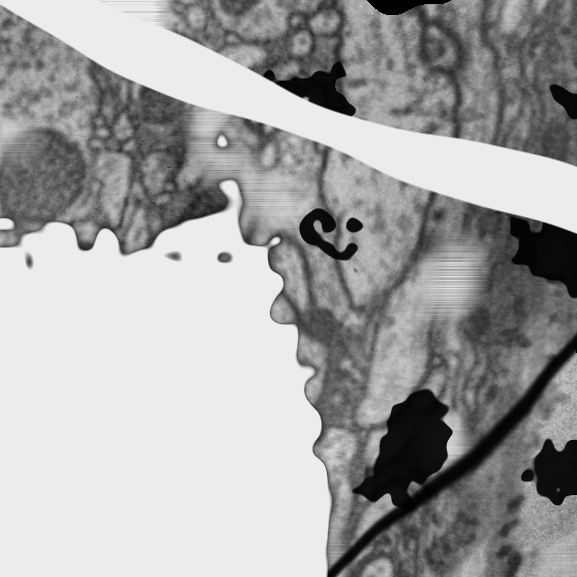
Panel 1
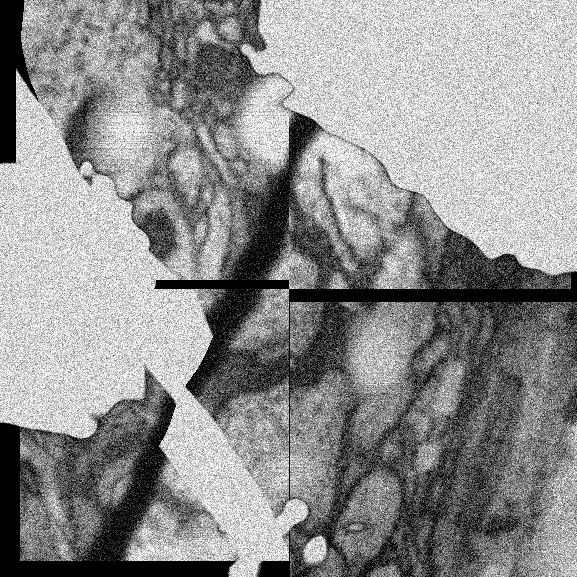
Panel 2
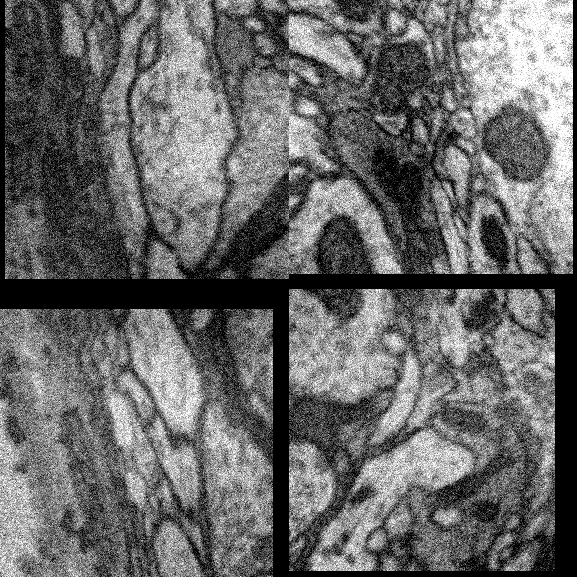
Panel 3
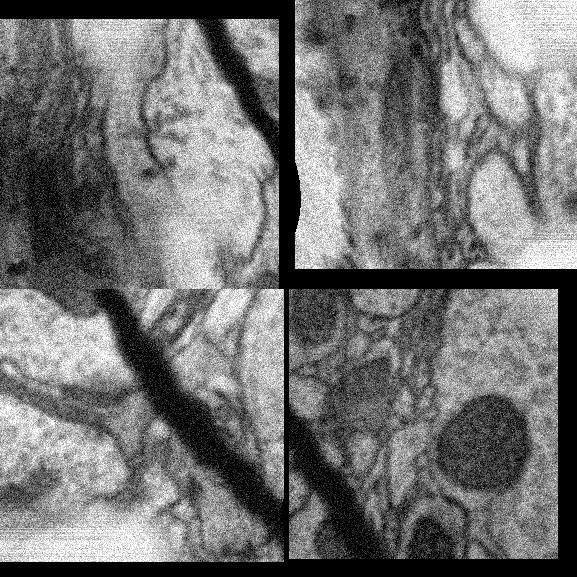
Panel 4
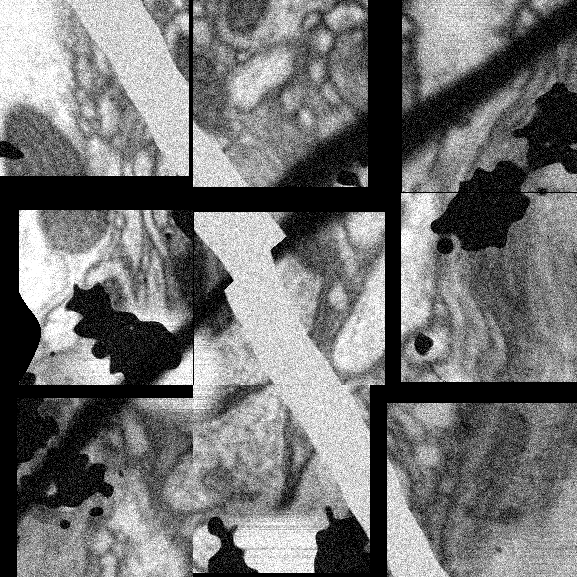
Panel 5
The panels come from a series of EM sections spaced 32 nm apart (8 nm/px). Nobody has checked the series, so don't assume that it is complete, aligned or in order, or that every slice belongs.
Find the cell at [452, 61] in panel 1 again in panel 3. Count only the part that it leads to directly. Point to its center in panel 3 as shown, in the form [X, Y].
[149, 46]

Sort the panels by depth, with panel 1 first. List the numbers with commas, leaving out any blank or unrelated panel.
1, 4, 5, 2, 3

